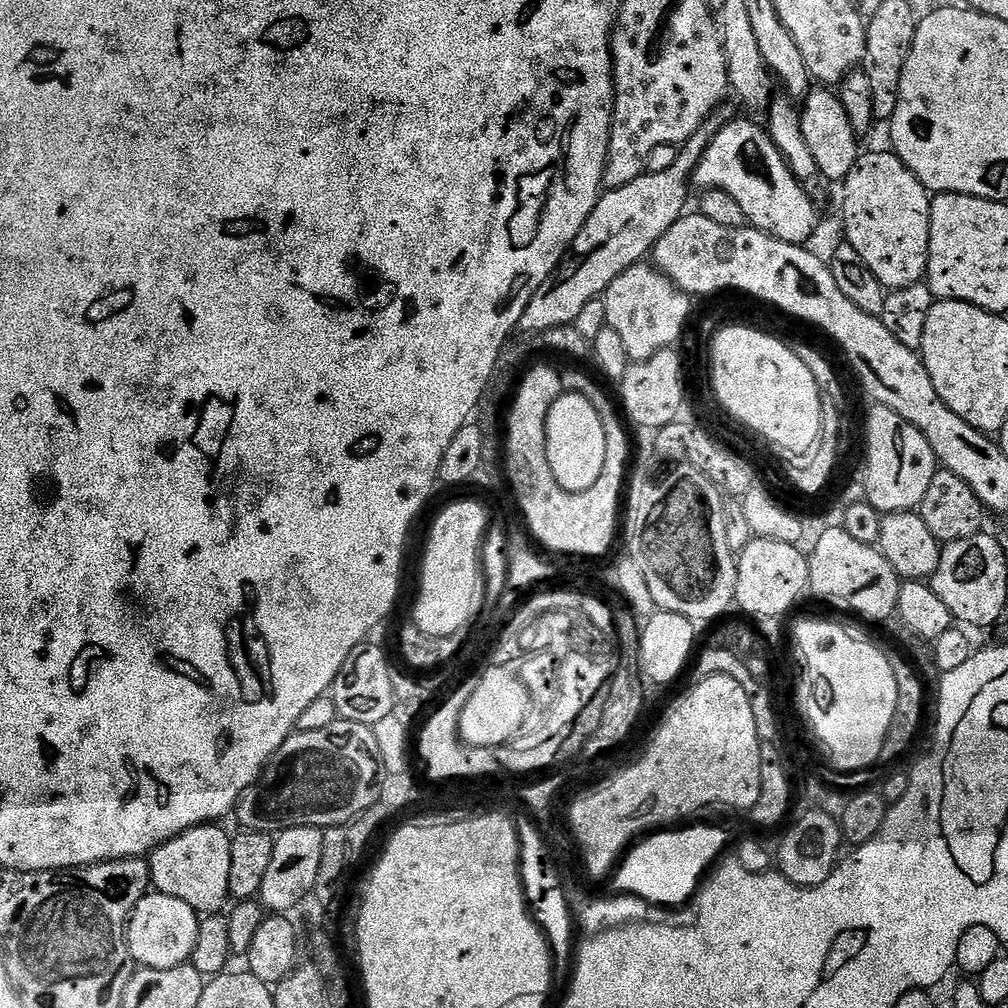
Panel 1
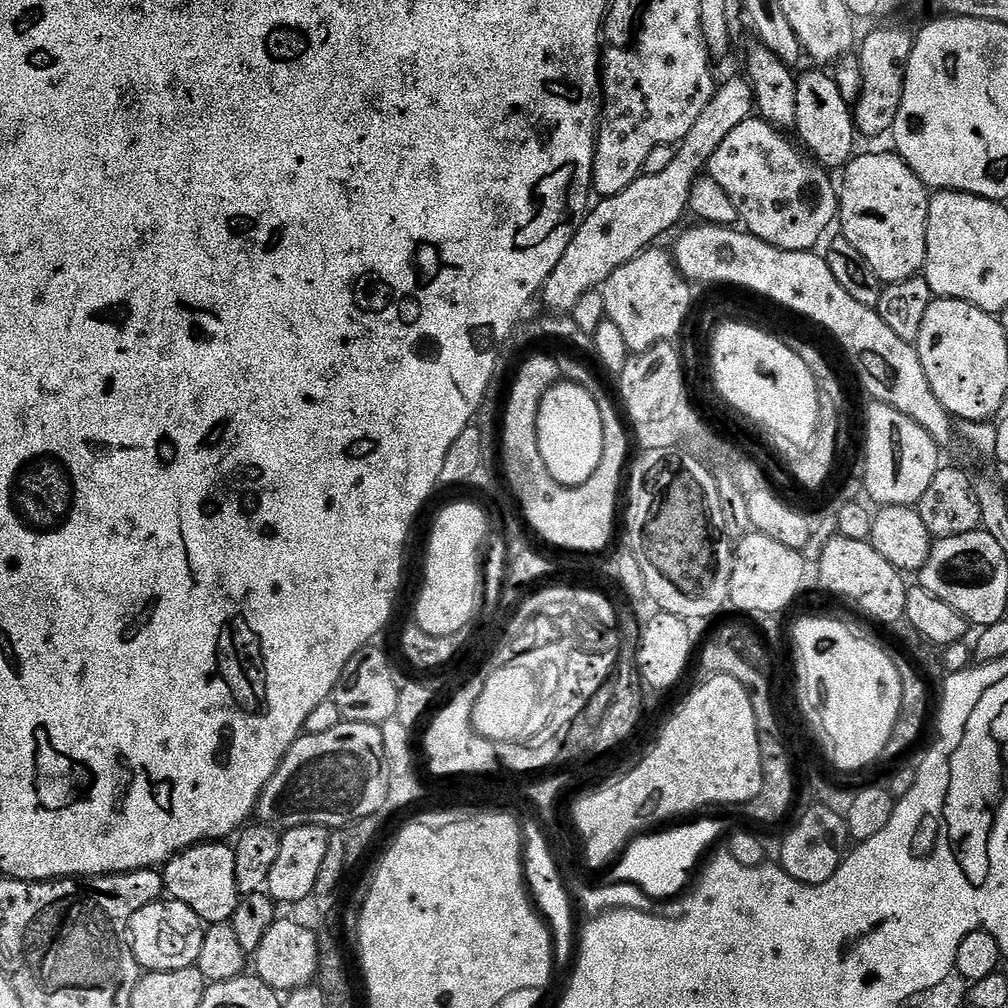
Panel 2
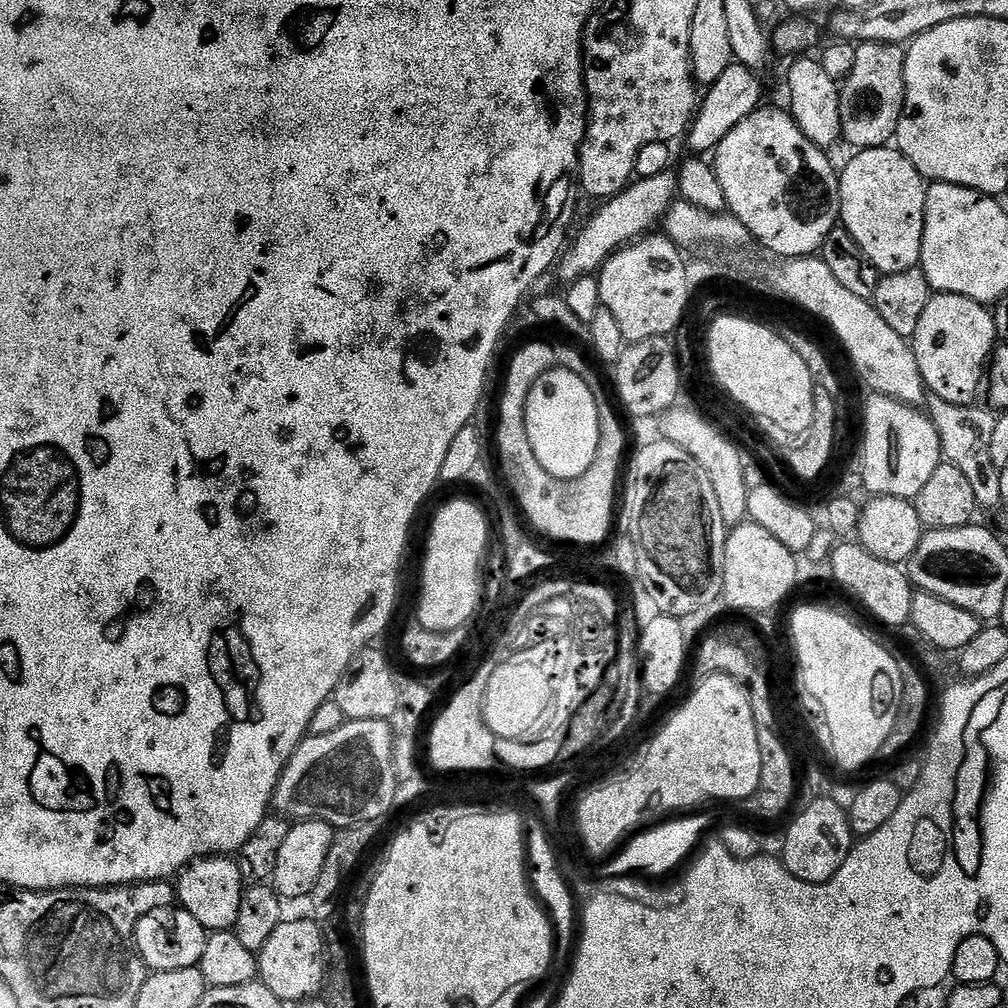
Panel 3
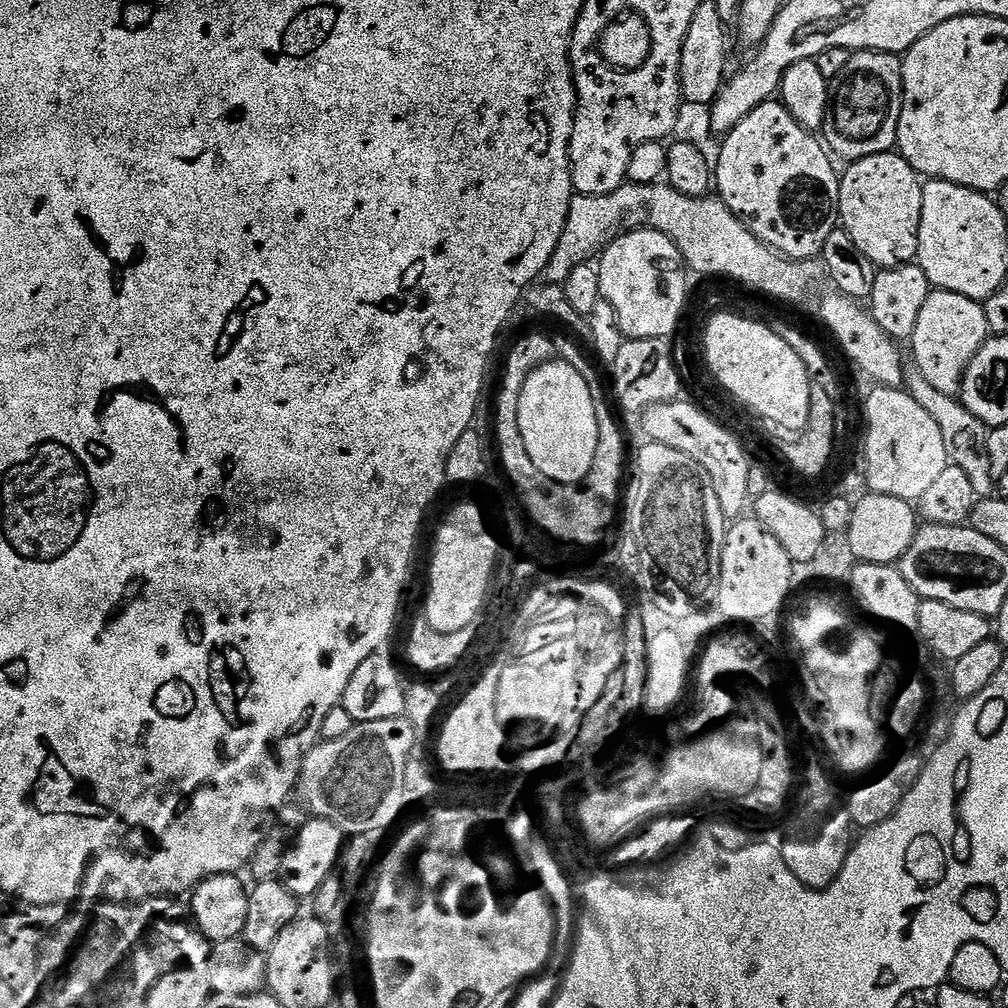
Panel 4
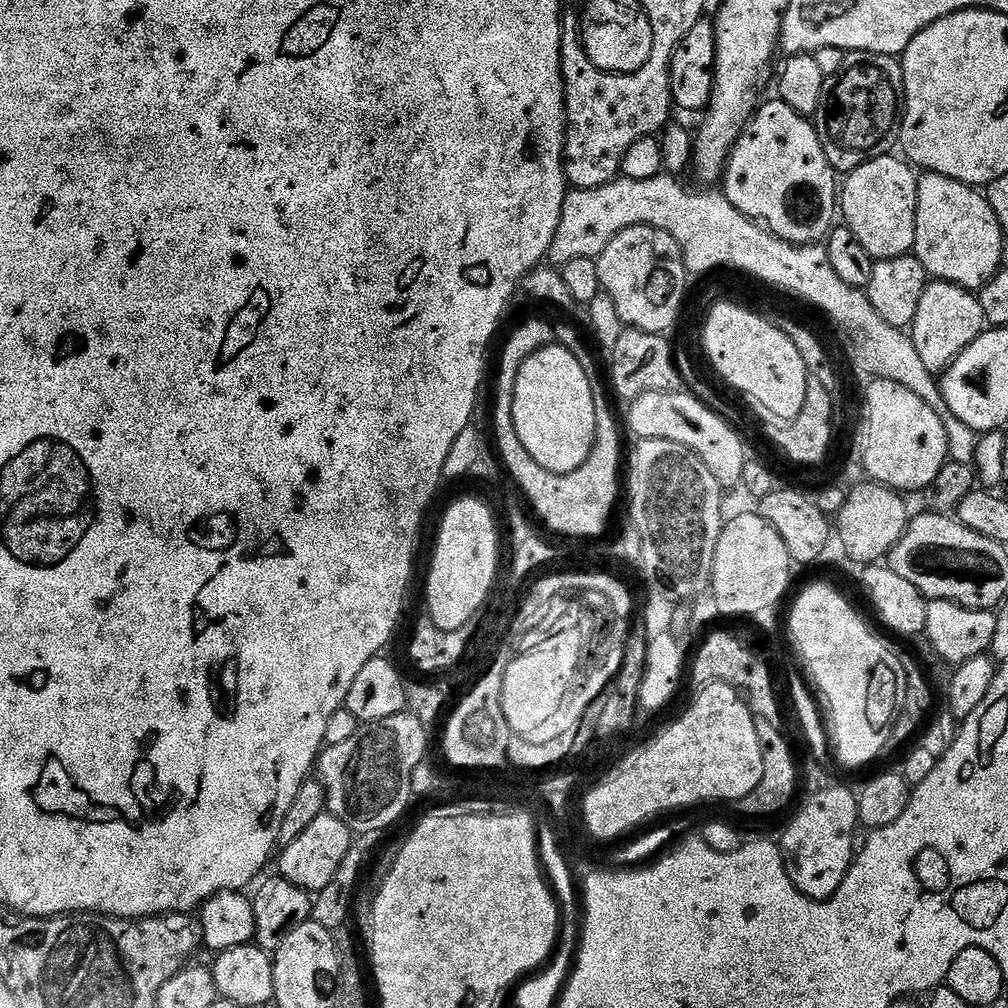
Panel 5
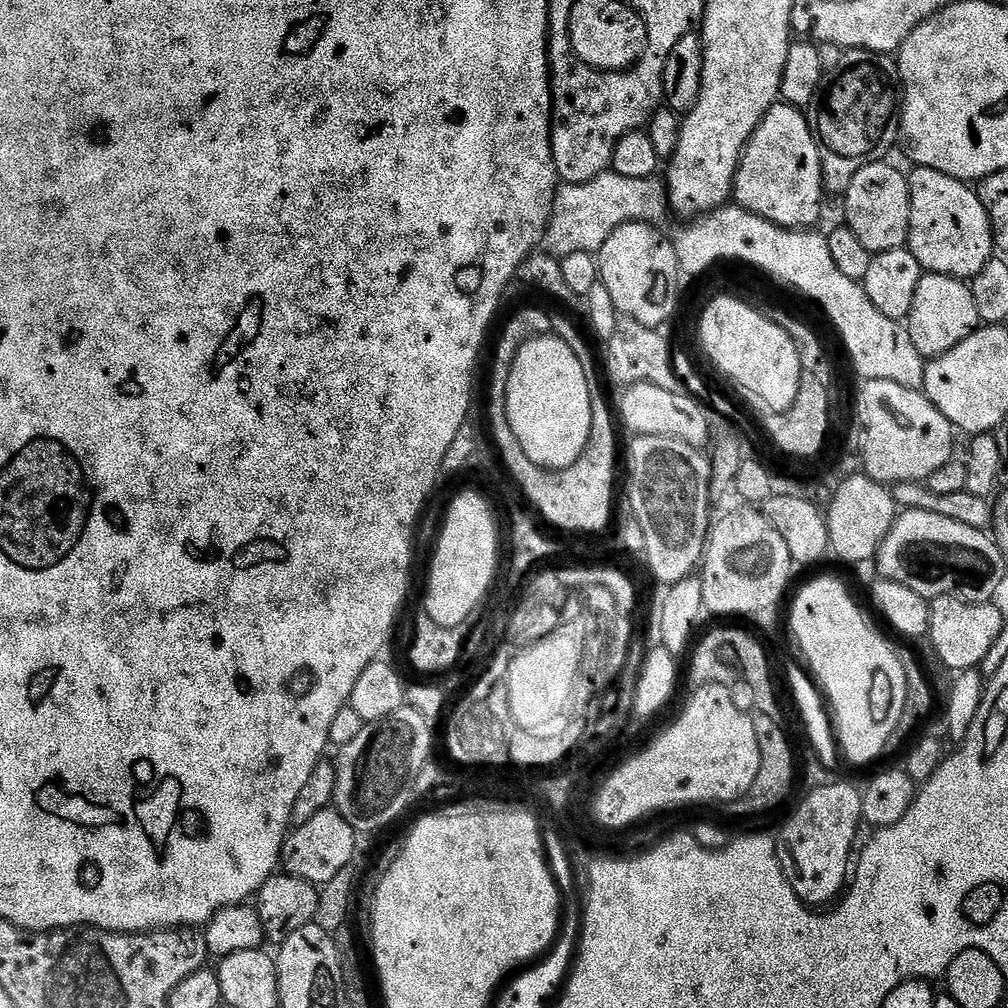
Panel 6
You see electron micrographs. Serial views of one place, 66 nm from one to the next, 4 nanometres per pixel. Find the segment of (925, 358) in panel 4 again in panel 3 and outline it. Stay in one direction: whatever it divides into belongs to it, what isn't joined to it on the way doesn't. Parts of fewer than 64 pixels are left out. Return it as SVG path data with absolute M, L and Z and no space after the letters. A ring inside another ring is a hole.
M941 292L933 294L930 302L926 302L926 310L922 310L918 330L910 338L910 343L925 389L946 402L971 405L980 383L981 388L985 383L986 369L998 341L994 318L985 305L958 294Z

